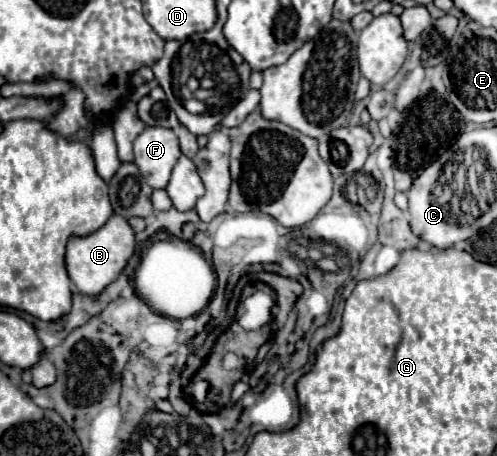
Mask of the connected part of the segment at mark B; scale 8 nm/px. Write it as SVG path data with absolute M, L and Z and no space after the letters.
M113 215L99 231L91 233L87 237L71 237L65 259L67 259L69 279L73 281L77 293L89 295L89 297L99 297L107 285L111 285L113 281L119 279L125 265L133 257L135 247L137 247L135 233L129 227L127 219L123 219L119 215Z

